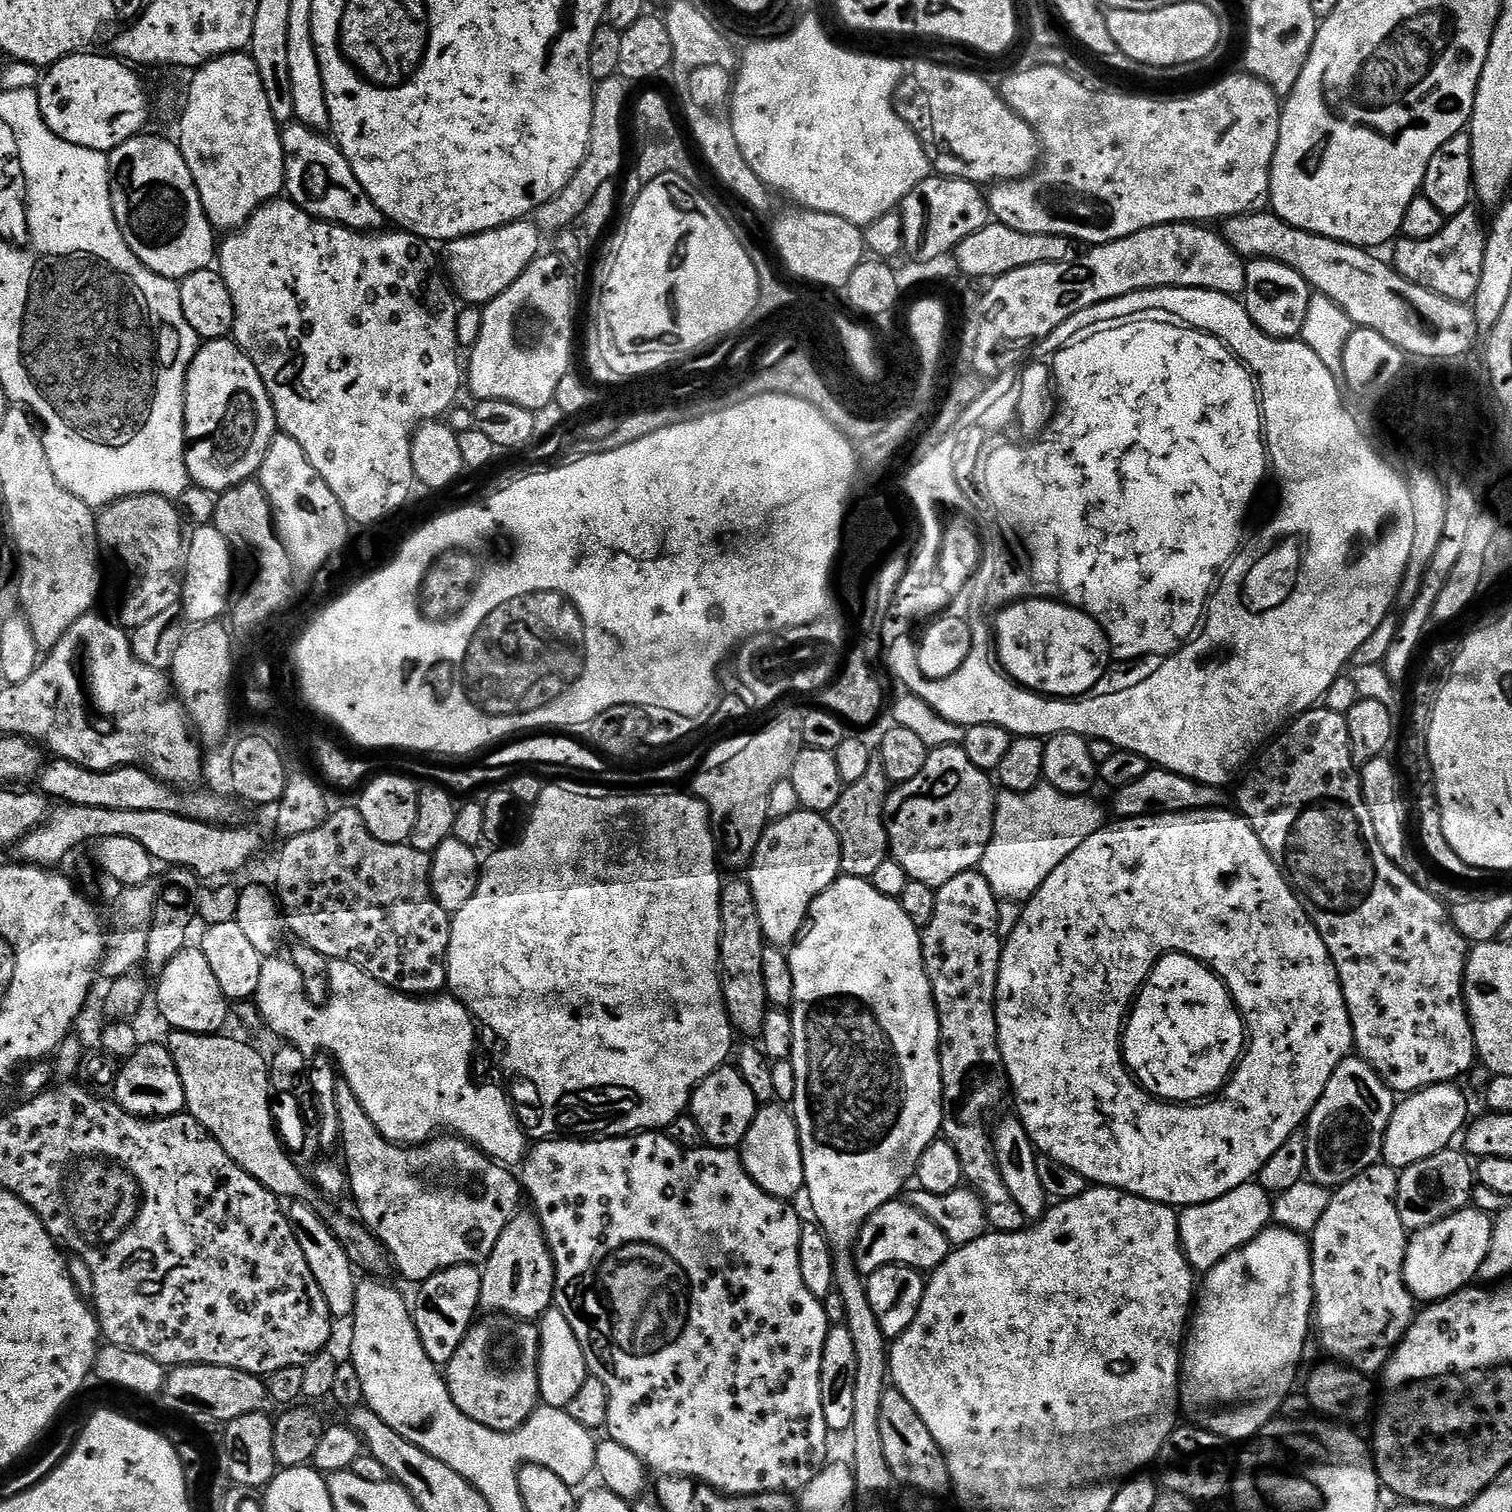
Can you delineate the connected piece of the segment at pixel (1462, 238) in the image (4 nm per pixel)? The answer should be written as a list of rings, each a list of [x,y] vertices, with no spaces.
[[[1469,206],[1466,210],[1447,217],[1444,229],[1434,234],[1434,238],[1397,239],[1390,260],[1396,273],[1410,283],[1419,284],[1458,303],[1468,304],[1476,298],[1478,282],[1482,278],[1482,260],[1486,258],[1487,241],[1485,225],[1480,225],[1480,216],[1475,212],[1475,207]]]

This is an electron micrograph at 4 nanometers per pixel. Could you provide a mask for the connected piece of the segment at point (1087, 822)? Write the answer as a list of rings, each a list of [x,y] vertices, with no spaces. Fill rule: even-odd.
[[[1037,786],[1028,792],[1005,791],[1003,795],[994,804],[992,834],[988,837],[978,871],[984,875],[986,882],[990,882],[992,893],[1001,901],[1024,902],[1043,886],[1044,879],[1059,866],[1065,856],[1069,856],[1086,837],[1093,836],[1099,828],[1105,827],[1106,819],[1103,810],[1094,801],[1088,800],[1087,795],[1068,796],[1051,786]]]

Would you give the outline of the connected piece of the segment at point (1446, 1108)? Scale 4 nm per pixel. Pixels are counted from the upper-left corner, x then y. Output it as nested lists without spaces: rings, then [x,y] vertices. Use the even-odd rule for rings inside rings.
[[[1455,1083],[1435,1084],[1429,1088],[1424,1088],[1420,1092],[1405,1095],[1397,1103],[1396,1109],[1393,1110],[1393,1116],[1390,1118],[1389,1126],[1384,1132],[1383,1163],[1397,1170],[1401,1168],[1415,1169],[1416,1165],[1421,1164],[1426,1158],[1443,1152],[1445,1148],[1453,1143],[1452,1139],[1456,1135],[1457,1139],[1465,1131],[1466,1125],[1470,1120],[1470,1115],[1468,1116],[1468,1100],[1456,1087]]]

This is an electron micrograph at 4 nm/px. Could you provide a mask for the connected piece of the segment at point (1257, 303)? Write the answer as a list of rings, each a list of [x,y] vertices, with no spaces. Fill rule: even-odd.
[[[1255,257],[1245,265],[1242,302],[1260,329],[1272,339],[1295,339],[1304,327],[1312,290],[1292,267],[1269,257]]]

